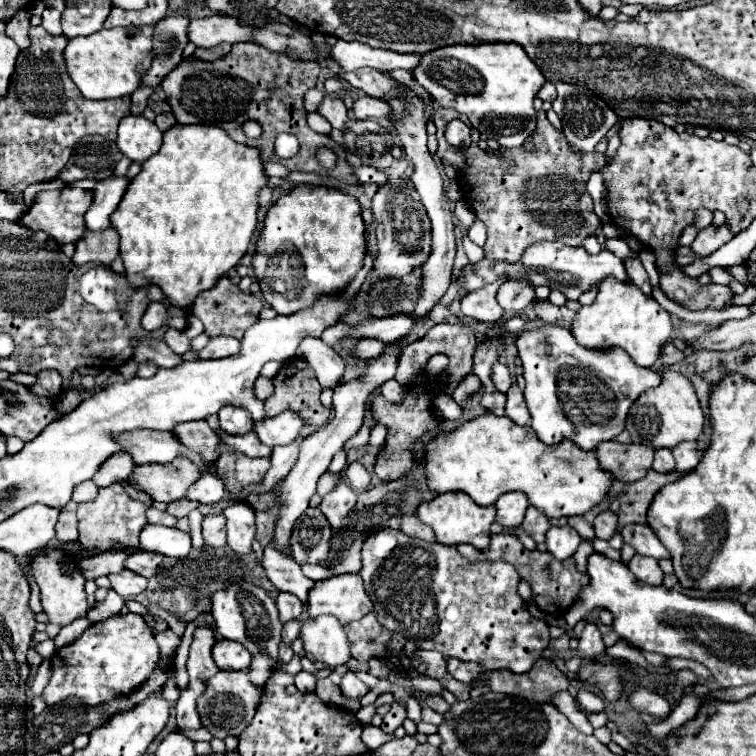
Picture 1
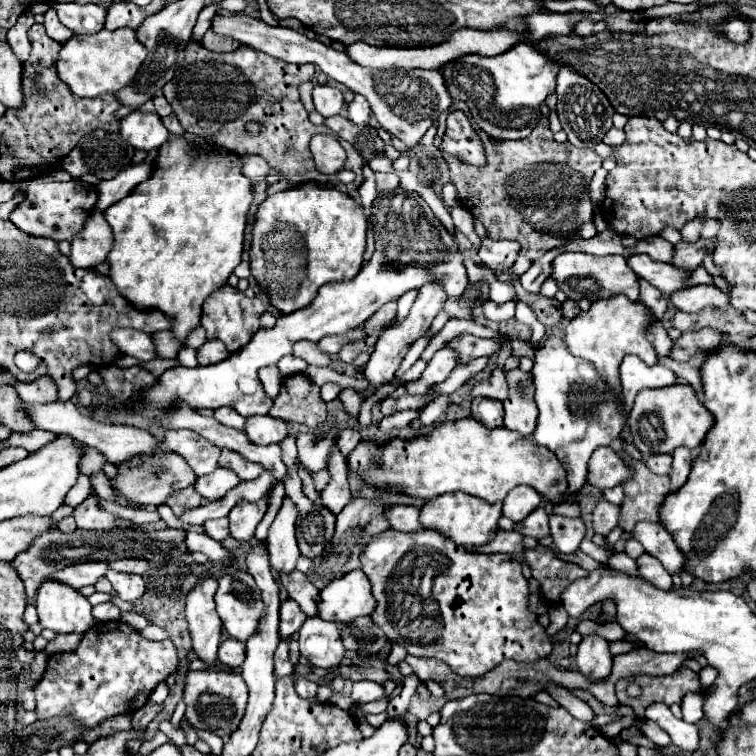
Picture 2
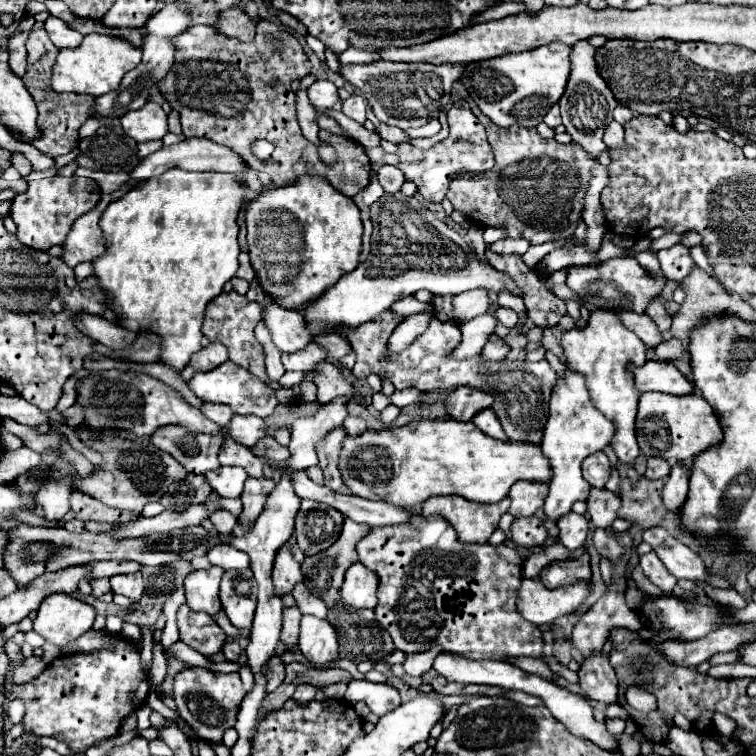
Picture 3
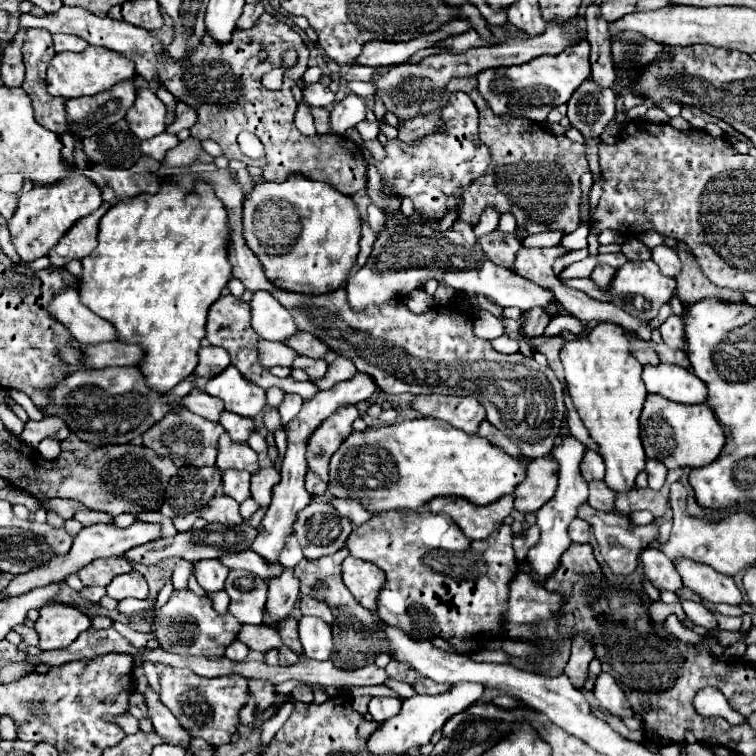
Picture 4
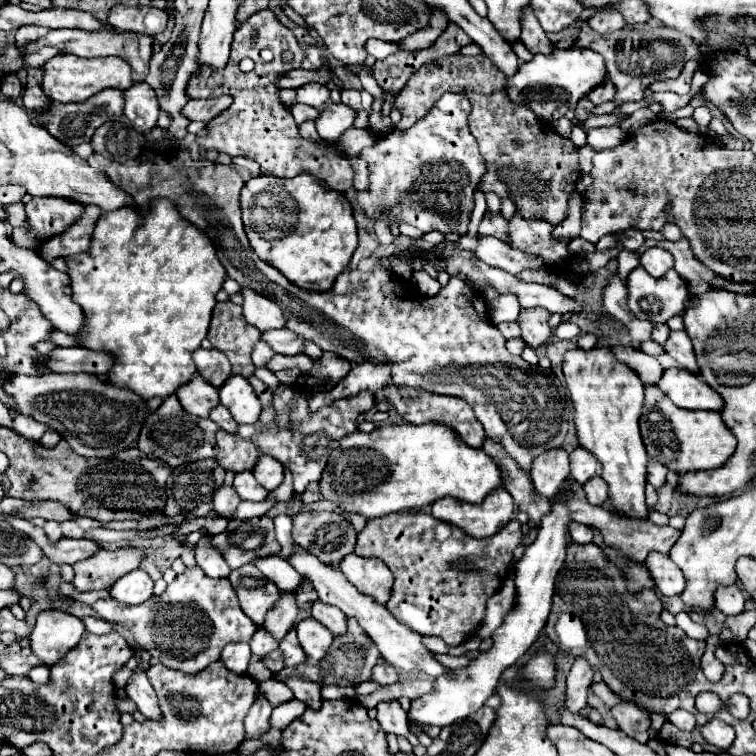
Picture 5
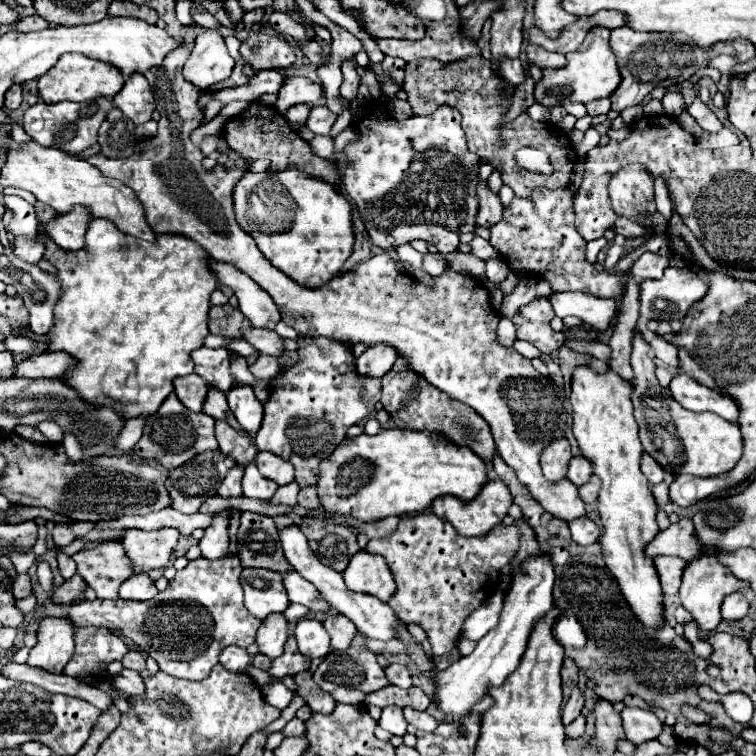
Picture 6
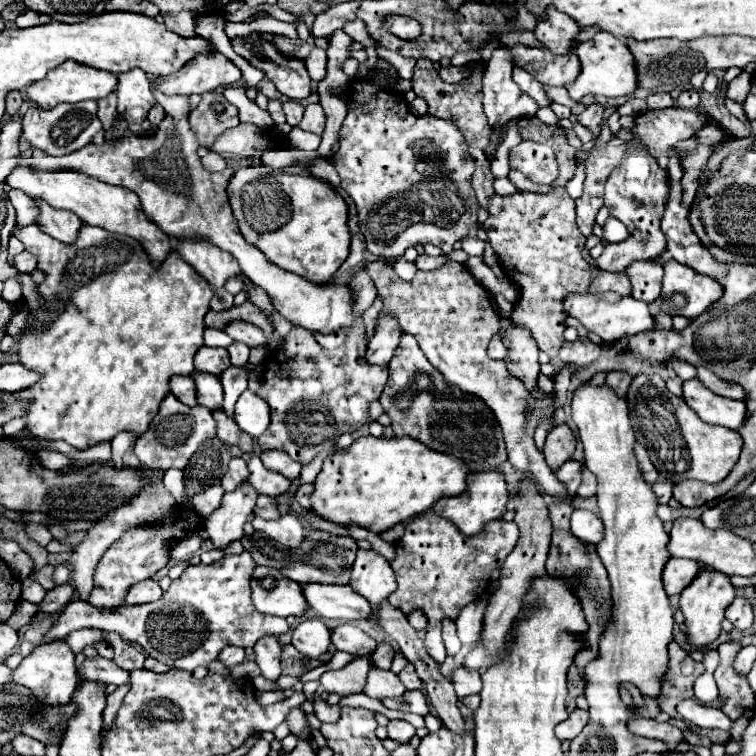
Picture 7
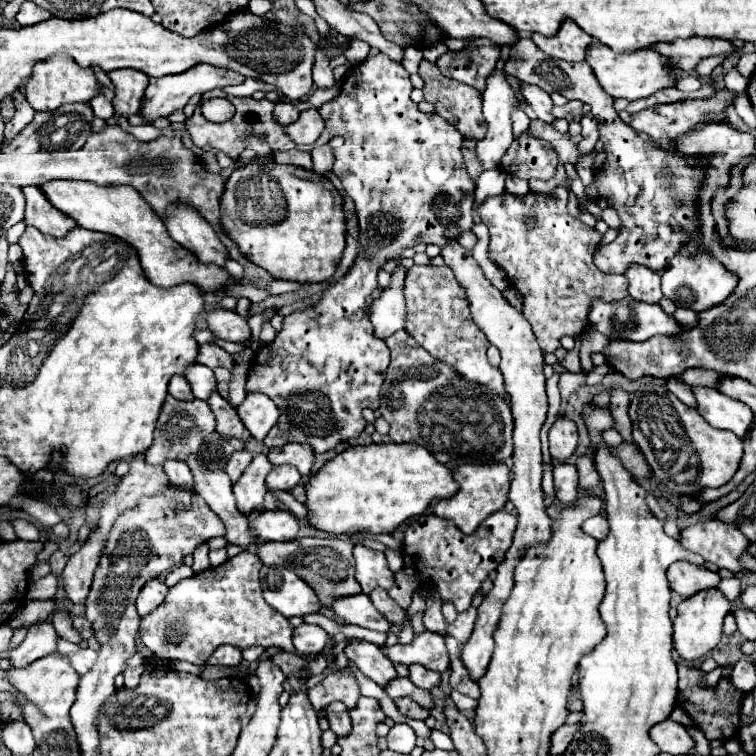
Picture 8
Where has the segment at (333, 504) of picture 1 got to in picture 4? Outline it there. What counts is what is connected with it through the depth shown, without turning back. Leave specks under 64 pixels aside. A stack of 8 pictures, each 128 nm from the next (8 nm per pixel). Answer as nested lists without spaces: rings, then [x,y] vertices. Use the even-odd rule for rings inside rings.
[[[344,406],[340,412],[334,412],[316,432],[308,438],[308,470],[318,474],[324,482],[328,482],[328,462],[330,456],[338,450],[338,446],[348,438],[352,432],[352,422],[358,418],[356,406]]]

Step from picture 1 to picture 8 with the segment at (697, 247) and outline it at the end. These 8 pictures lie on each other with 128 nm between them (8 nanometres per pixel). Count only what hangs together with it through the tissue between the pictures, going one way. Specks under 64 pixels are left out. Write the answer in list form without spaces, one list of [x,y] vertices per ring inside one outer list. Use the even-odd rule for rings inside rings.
[[[630,266],[624,274],[628,278],[628,292],[634,300],[640,302],[660,302],[660,276],[644,266]]]

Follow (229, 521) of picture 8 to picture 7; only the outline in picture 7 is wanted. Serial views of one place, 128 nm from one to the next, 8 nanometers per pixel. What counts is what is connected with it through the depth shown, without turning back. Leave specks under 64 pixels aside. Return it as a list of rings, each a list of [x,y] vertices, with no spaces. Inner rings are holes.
[[[212,486],[212,488],[204,488],[204,492],[192,496],[192,504],[196,508],[196,512],[206,518],[212,510],[216,510],[220,506],[220,500],[224,496],[224,488],[222,486]]]

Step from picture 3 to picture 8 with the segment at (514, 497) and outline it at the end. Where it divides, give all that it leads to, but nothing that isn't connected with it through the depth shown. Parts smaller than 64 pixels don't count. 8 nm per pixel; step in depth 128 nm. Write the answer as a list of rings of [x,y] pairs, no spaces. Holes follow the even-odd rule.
[[[566,416],[564,418],[558,418],[550,432],[548,432],[548,438],[550,438],[550,454],[554,460],[566,460],[574,454],[576,446],[578,446],[578,430],[576,430],[576,424],[572,420],[568,420]]]

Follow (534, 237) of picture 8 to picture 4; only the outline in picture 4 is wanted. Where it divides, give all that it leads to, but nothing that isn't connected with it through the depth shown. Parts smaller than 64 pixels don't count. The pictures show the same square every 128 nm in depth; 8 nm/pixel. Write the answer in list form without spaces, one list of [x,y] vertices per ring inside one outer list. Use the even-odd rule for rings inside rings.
[[[532,308],[528,312],[522,312],[522,332],[526,338],[542,336],[548,322],[550,316],[542,316],[542,308]]]

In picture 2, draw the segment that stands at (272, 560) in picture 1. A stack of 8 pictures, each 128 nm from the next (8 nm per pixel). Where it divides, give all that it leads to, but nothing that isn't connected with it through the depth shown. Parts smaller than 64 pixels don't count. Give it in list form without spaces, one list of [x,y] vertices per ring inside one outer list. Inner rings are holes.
[[[294,570],[292,574],[282,574],[280,582],[288,590],[290,598],[300,604],[300,608],[306,612],[306,616],[316,616],[318,614],[320,592],[302,572]]]

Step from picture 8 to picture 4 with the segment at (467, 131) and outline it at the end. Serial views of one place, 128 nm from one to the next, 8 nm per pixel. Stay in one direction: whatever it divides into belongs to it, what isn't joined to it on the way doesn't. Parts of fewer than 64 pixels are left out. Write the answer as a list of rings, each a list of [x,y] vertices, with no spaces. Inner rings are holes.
[[[476,76],[453,78],[444,89],[441,103],[447,103],[447,95],[456,90],[466,92],[474,100],[480,112],[478,136],[488,144],[492,154],[486,174],[474,180],[462,194],[464,204],[460,208],[460,220],[476,226],[484,208],[492,204],[500,212],[512,212],[518,220],[518,228],[526,228],[528,234],[546,230],[560,230],[564,234],[574,232],[580,224],[580,176],[588,172],[584,146],[570,142],[564,134],[554,136],[542,124],[532,124],[532,120],[492,114],[476,88]],[[439,111],[428,113],[426,115],[419,115],[413,119],[407,120],[407,121],[400,120],[400,128],[398,128],[398,138],[400,140],[402,140],[403,142],[406,142],[407,144],[415,144],[418,140],[420,140],[420,138],[423,138],[424,136],[433,132],[435,128],[439,128],[439,127],[434,127],[434,126],[442,126]]]

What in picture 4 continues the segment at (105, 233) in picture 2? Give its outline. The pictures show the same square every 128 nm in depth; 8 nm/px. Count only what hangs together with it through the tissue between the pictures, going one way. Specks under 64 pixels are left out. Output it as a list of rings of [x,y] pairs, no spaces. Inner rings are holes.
[[[102,202],[102,206],[92,212],[90,216],[78,220],[62,238],[52,252],[48,252],[50,264],[54,268],[62,268],[70,260],[82,260],[96,250],[96,236],[98,236],[98,222],[110,208],[110,202]]]

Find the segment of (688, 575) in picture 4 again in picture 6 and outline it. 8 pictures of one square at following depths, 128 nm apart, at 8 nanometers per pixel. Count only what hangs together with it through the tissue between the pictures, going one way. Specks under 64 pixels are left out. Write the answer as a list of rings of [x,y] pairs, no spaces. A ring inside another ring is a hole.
[[[734,592],[730,596],[726,596],[728,600],[724,600],[722,604],[722,618],[726,622],[732,622],[732,620],[742,620],[746,614],[748,614],[748,600],[742,592]]]

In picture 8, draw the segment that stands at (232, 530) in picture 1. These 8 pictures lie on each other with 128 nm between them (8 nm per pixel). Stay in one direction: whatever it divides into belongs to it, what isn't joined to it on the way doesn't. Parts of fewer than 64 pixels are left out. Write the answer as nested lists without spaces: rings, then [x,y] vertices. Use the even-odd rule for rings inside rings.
[[[286,444],[286,446],[280,446],[280,448],[272,448],[268,458],[272,460],[274,466],[280,466],[280,464],[296,466],[304,476],[310,474],[310,470],[316,462],[312,448],[304,446],[304,444]]]

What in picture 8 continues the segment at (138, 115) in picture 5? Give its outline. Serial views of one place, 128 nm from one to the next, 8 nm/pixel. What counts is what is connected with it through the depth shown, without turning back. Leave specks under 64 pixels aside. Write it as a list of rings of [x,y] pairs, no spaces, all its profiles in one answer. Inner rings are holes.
[[[132,68],[120,70],[120,72],[110,72],[108,78],[114,84],[114,100],[112,106],[118,116],[134,116],[140,112],[144,90],[148,86],[148,76],[144,72],[136,72]]]

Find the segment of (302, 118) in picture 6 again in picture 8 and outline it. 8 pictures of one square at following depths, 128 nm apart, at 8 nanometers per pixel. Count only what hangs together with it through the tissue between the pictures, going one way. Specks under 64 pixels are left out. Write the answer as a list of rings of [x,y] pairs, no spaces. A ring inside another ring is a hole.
[[[276,102],[276,106],[274,106],[274,118],[282,126],[292,124],[298,116],[300,116],[300,112],[298,112],[298,108],[292,102]]]

